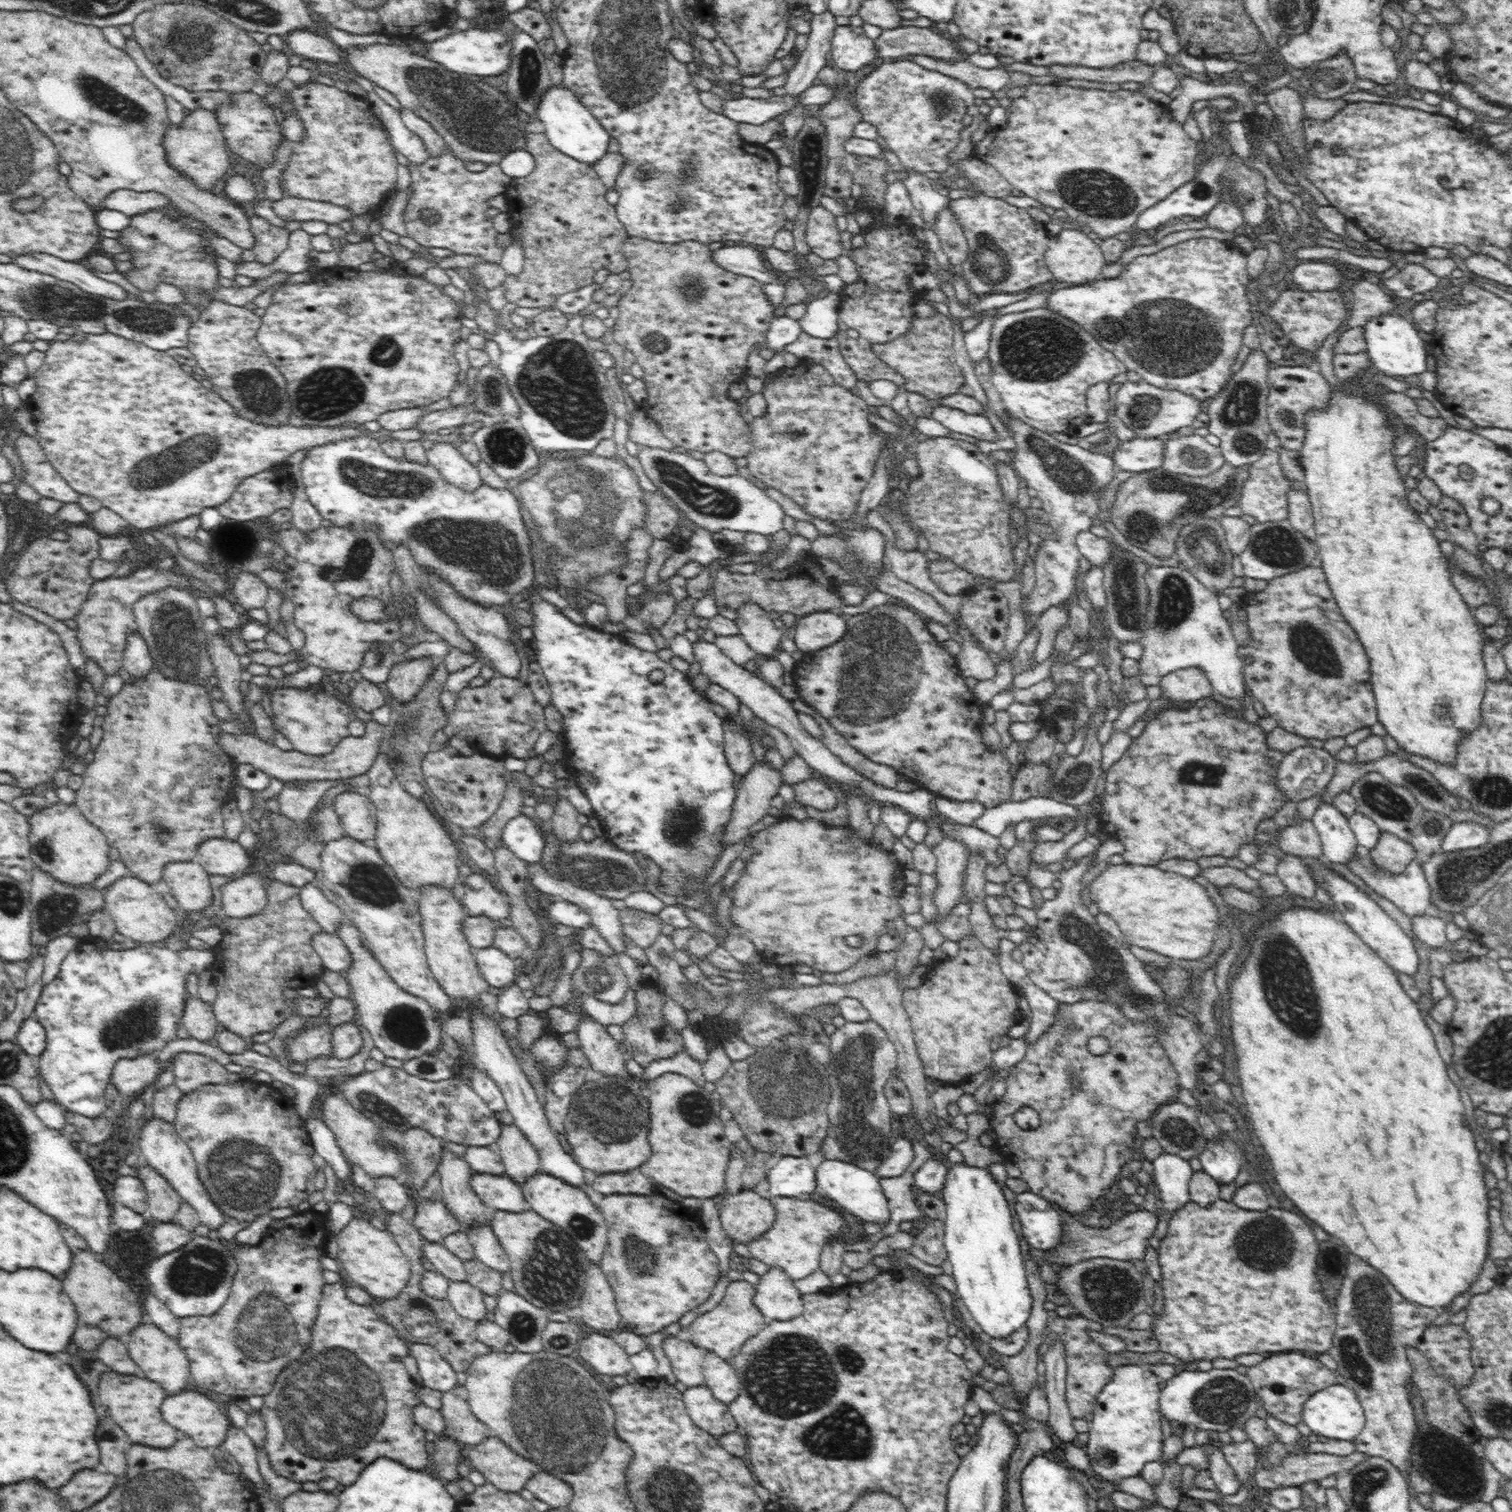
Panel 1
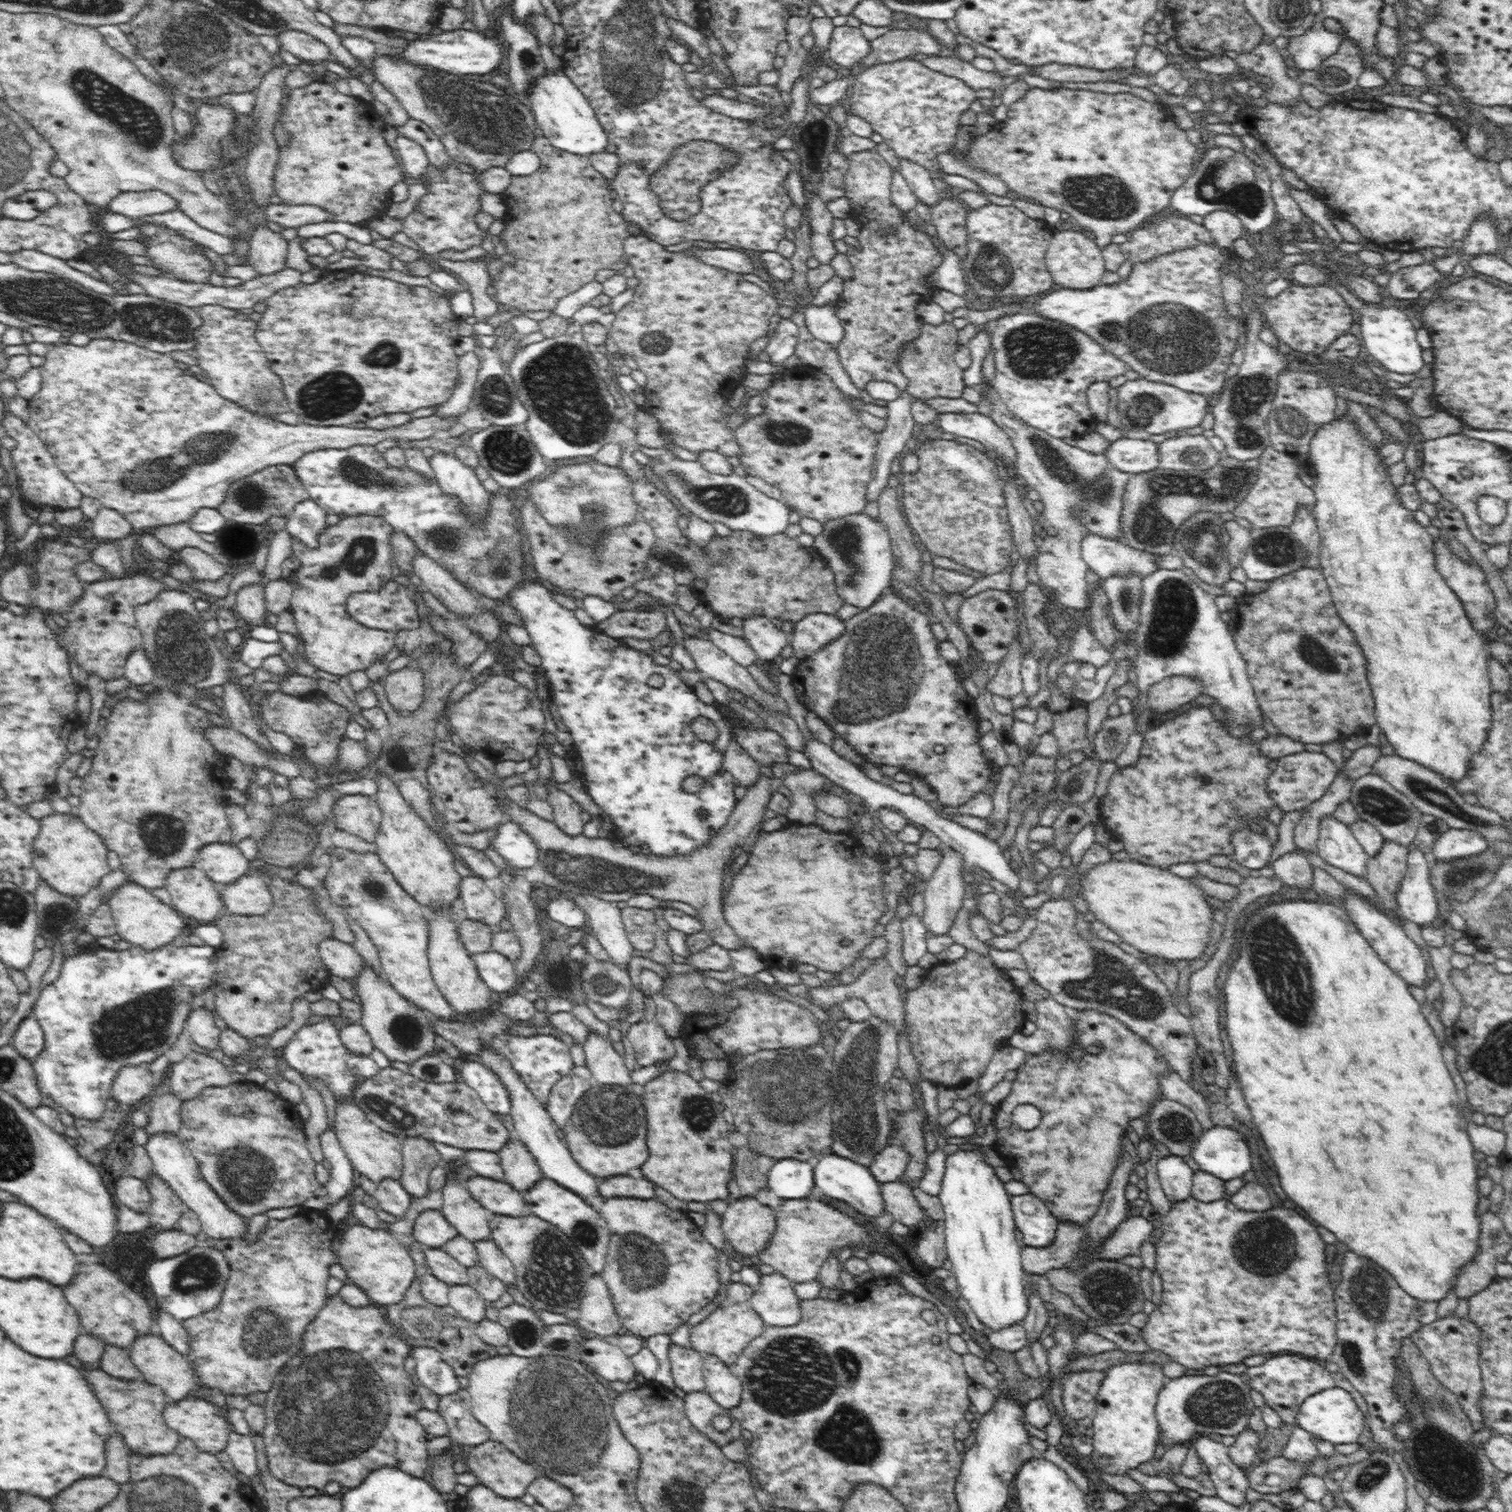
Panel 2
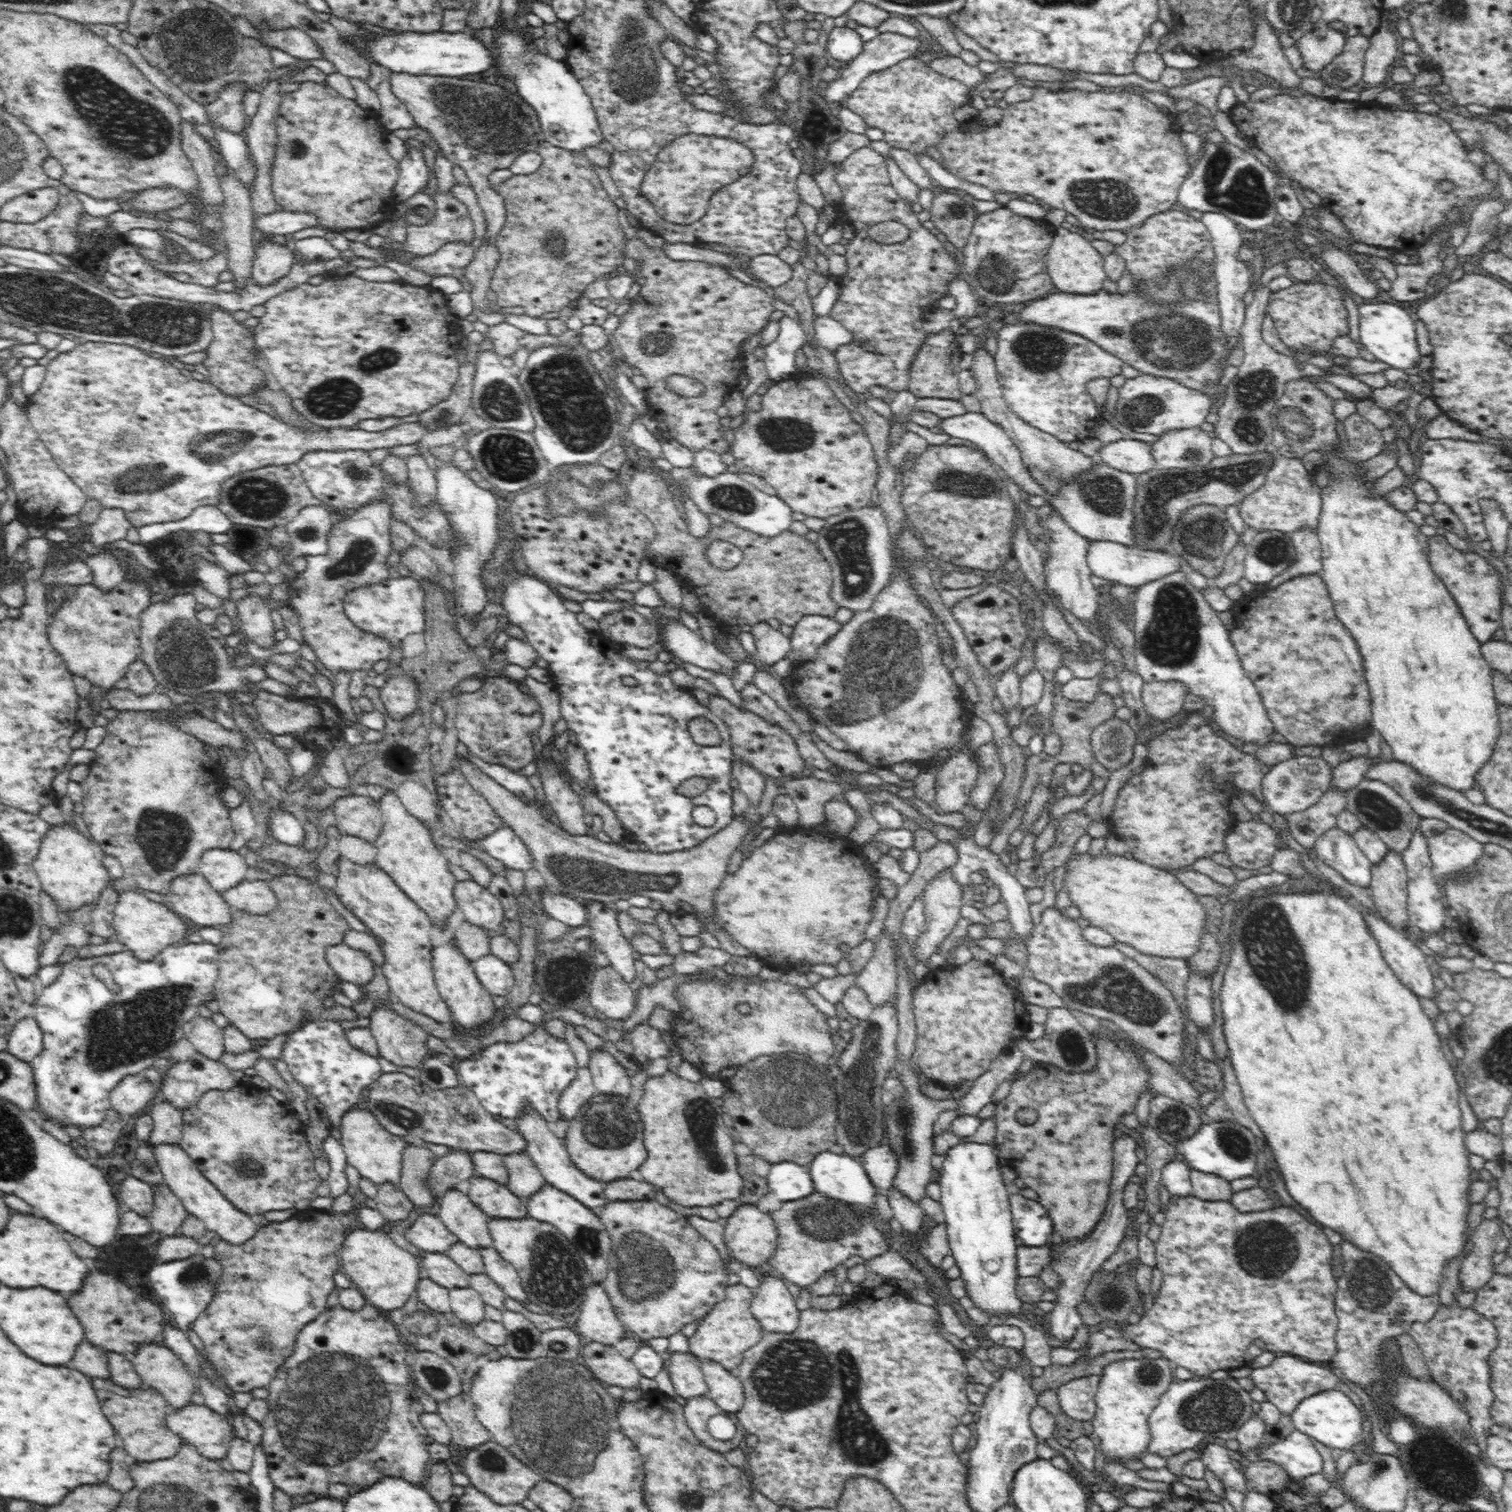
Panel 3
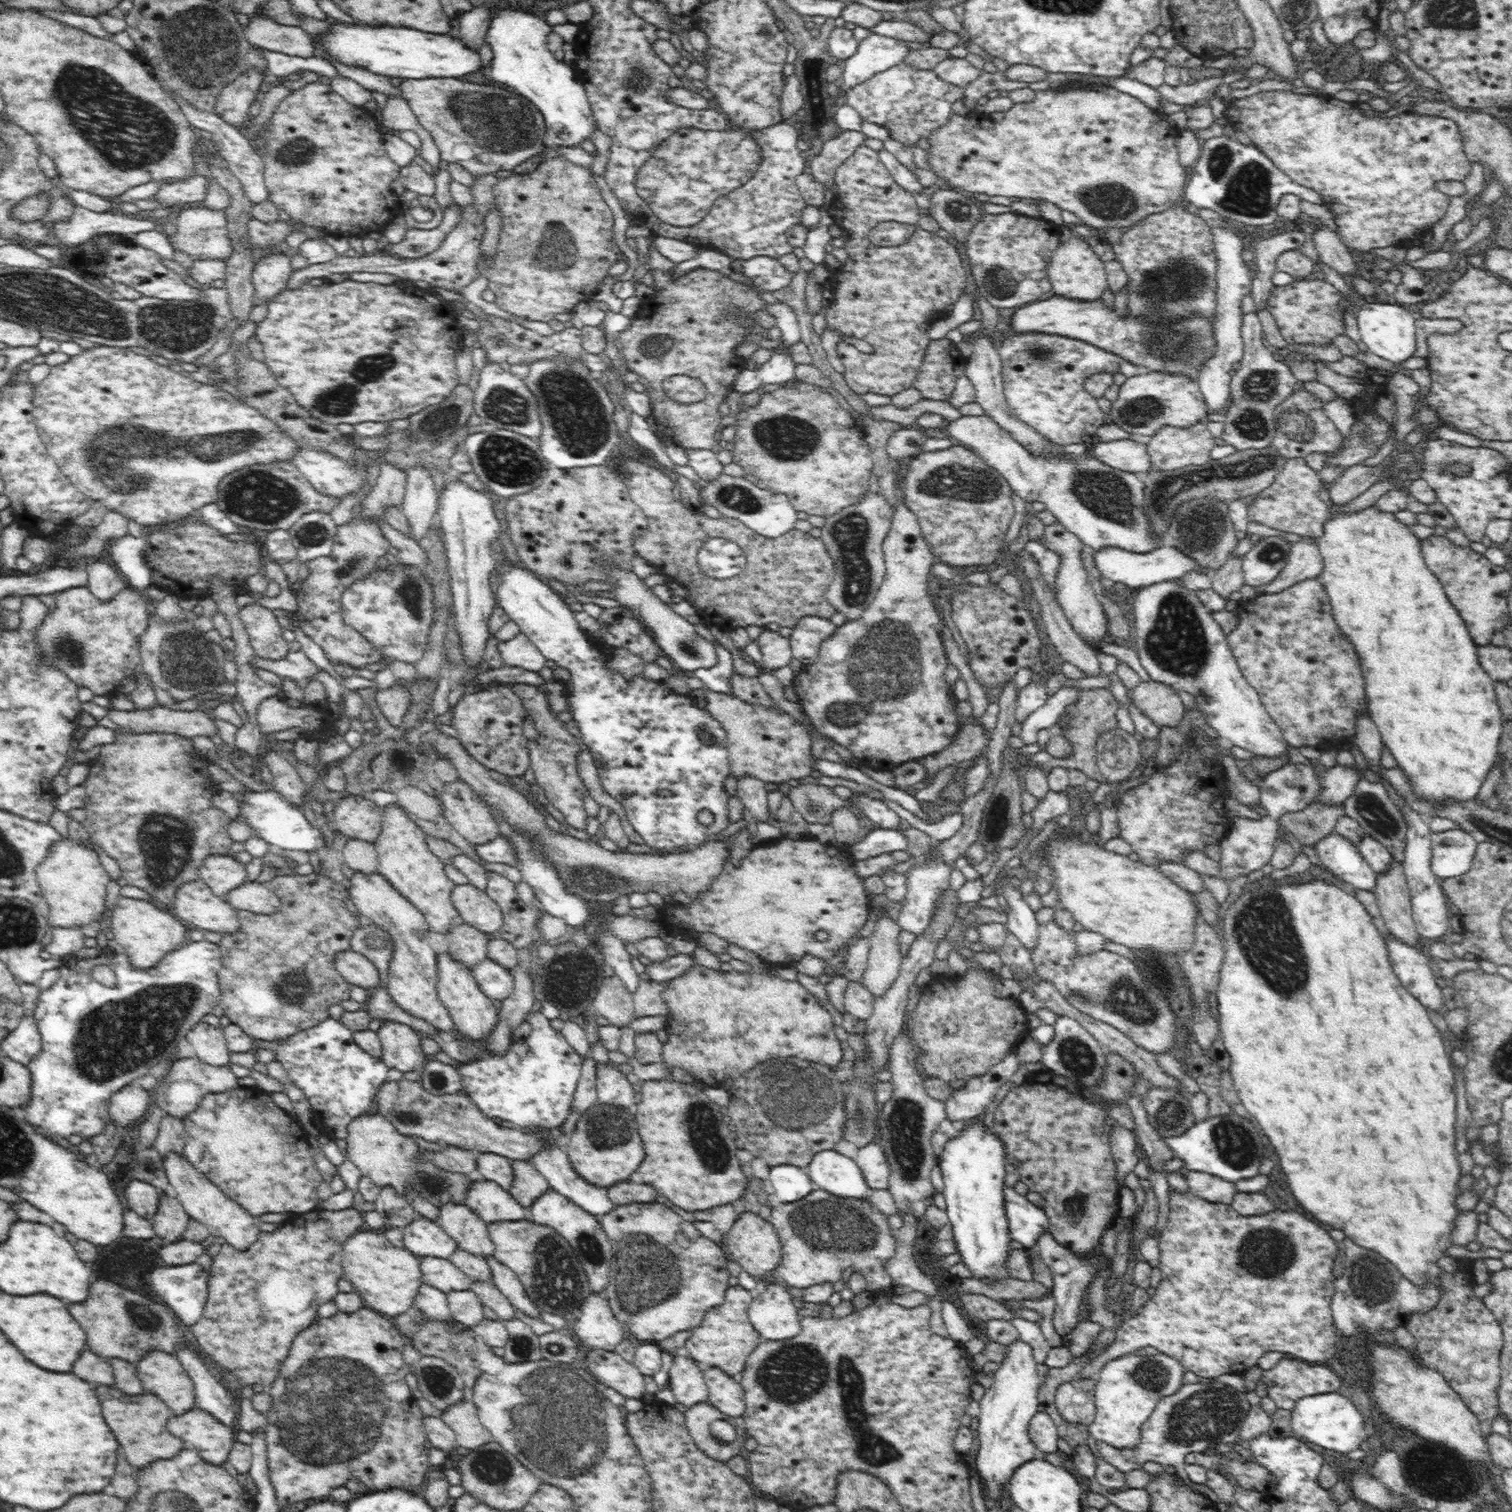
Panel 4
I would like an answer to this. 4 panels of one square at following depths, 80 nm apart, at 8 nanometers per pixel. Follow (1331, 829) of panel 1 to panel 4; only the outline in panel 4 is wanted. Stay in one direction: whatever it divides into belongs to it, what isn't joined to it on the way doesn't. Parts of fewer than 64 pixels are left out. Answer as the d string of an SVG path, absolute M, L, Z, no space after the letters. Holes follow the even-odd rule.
M1330 832L1315 843L1315 849L1323 866L1349 886L1373 892L1377 873L1350 839Z

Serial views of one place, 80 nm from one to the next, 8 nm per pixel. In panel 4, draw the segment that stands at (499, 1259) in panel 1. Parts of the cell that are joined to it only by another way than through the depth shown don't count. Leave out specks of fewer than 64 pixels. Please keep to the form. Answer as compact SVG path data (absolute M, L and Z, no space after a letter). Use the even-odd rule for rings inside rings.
M488 1256L485 1260L490 1265L493 1283L496 1285L496 1288L502 1291L502 1294L506 1296L510 1304L528 1316L541 1319L539 1308L528 1296L524 1285L520 1282L519 1276L502 1264L497 1263L493 1256Z

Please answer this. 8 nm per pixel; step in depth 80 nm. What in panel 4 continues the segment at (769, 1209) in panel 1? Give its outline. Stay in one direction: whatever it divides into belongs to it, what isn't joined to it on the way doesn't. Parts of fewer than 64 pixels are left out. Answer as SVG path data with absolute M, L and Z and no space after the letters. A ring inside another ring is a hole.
M750 1211L740 1213L729 1232L722 1238L722 1249L728 1255L728 1259L738 1263L742 1270L754 1276L760 1285L765 1283L768 1272L772 1272L780 1266L780 1260L782 1260L781 1244L773 1223L770 1220L762 1219L756 1213Z

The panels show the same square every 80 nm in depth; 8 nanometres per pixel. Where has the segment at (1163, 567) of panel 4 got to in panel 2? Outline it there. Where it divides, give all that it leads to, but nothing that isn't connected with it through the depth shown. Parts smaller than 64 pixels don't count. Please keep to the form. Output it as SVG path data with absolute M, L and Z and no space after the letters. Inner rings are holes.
M1088 534L1084 540L1082 540L1081 553L1083 560L1087 563L1087 566L1094 571L1100 577L1100 581L1106 578L1112 578L1112 576L1136 576L1138 574L1141 578L1146 578L1150 574L1154 574L1156 570L1160 570L1160 567L1156 564L1156 557L1152 552L1144 552L1136 548L1132 548L1129 545L1116 540L1110 540L1108 538L1102 538L1096 534Z

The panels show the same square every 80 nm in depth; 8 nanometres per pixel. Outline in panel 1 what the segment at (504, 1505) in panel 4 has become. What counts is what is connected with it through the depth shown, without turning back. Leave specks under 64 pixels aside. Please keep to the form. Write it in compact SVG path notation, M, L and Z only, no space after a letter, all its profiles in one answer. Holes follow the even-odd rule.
M498 1437L485 1438L480 1444L467 1445L471 1470L486 1477L486 1483L501 1492L520 1493L528 1480L540 1472L534 1462L519 1456Z

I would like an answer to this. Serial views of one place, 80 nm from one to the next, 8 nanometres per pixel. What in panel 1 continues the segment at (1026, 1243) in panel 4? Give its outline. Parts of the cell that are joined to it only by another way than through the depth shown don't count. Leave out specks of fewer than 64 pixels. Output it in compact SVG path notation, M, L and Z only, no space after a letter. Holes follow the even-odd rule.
M1032 1191L1018 1193L1015 1210L1020 1219L1022 1236L1034 1250L1048 1252L1062 1242L1062 1219L1046 1199Z

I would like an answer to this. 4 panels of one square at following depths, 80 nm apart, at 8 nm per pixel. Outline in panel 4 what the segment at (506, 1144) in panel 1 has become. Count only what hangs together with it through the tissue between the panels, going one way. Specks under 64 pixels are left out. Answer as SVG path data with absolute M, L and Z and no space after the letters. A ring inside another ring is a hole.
M511 1160L513 1181L508 1192L527 1209L550 1188L531 1161Z

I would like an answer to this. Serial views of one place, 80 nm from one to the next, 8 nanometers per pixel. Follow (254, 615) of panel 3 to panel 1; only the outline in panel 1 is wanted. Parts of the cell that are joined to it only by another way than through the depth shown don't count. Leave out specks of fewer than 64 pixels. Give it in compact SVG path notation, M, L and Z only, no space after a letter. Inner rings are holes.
M240 572L234 580L233 596L235 602L248 612L251 608L265 608L269 586L258 575Z

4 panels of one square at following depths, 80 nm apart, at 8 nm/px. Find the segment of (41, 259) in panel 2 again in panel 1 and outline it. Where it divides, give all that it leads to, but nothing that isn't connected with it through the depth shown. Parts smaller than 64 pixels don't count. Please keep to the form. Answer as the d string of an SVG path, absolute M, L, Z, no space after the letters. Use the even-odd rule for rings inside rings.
M28 252L28 254L14 257L12 262L26 270L49 274L60 280L76 284L80 290L84 290L88 294L118 301L130 296L118 284L95 276L91 269L76 261L62 260L61 257L41 252Z

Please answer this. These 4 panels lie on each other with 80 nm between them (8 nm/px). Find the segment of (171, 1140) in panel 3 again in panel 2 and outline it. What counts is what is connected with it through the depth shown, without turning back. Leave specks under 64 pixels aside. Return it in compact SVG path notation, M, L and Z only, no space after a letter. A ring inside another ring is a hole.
M164 1093L151 1097L146 1108L150 1122L145 1126L148 1135L157 1132L170 1132L177 1136L180 1130L182 1101L174 1093Z

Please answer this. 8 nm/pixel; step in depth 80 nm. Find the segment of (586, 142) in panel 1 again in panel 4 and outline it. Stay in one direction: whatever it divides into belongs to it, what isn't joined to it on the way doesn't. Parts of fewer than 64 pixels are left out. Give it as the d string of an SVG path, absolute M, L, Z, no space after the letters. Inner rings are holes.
M502 10L491 19L490 29L486 36L486 44L492 47L494 58L492 58L491 79L502 82L512 88L515 93L521 95L532 102L534 106L543 114L545 125L547 126L546 139L549 144L555 146L579 146L582 142L589 142L592 132L597 129L594 115L587 99L587 93L583 82L579 80L576 70L562 63L550 53L547 48L548 34L552 31L552 26L532 13L514 10Z

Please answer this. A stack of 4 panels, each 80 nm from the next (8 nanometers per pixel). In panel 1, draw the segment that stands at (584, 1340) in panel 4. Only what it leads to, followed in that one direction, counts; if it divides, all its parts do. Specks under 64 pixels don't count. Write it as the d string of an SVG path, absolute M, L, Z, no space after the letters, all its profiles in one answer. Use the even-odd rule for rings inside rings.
M590 1262L588 1264L588 1284L581 1296L581 1314L578 1321L585 1328L594 1328L602 1333L614 1331L621 1322L614 1291L601 1266Z

